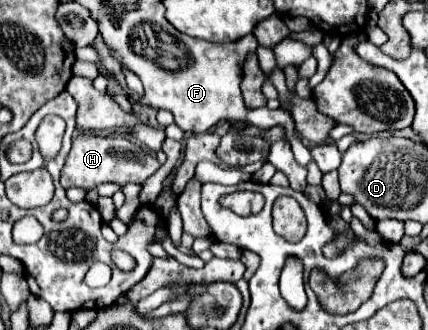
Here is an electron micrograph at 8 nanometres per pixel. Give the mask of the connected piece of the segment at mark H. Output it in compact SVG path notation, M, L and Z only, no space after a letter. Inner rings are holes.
M79 133L73 139L73 147L69 151L67 163L61 173L61 185L65 189L69 187L83 187L83 189L93 189L101 183L143 183L147 177L151 177L159 169L159 161L145 153L137 143L127 141L123 137L99 137L91 133Z

